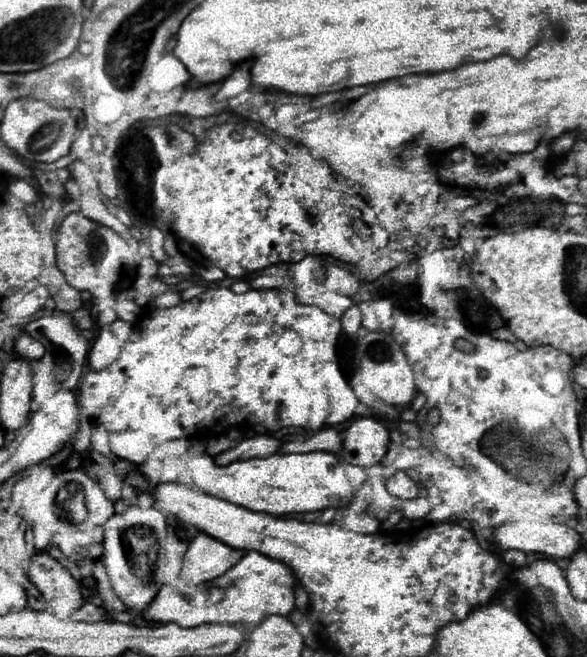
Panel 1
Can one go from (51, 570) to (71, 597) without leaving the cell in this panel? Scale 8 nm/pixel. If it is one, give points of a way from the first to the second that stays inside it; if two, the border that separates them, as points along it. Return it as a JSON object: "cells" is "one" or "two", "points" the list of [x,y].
{"cells":"one","points":[[65,583]]}

